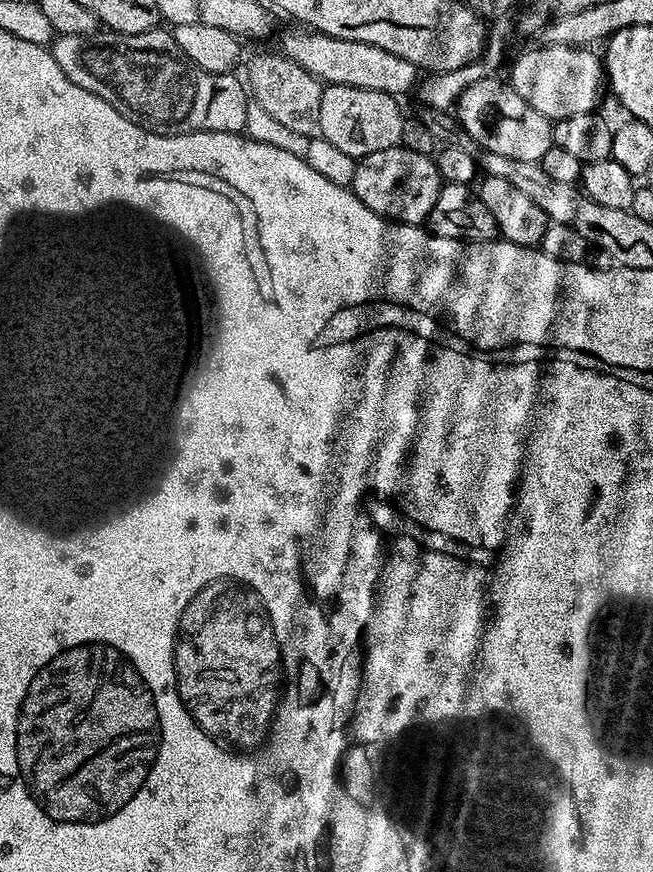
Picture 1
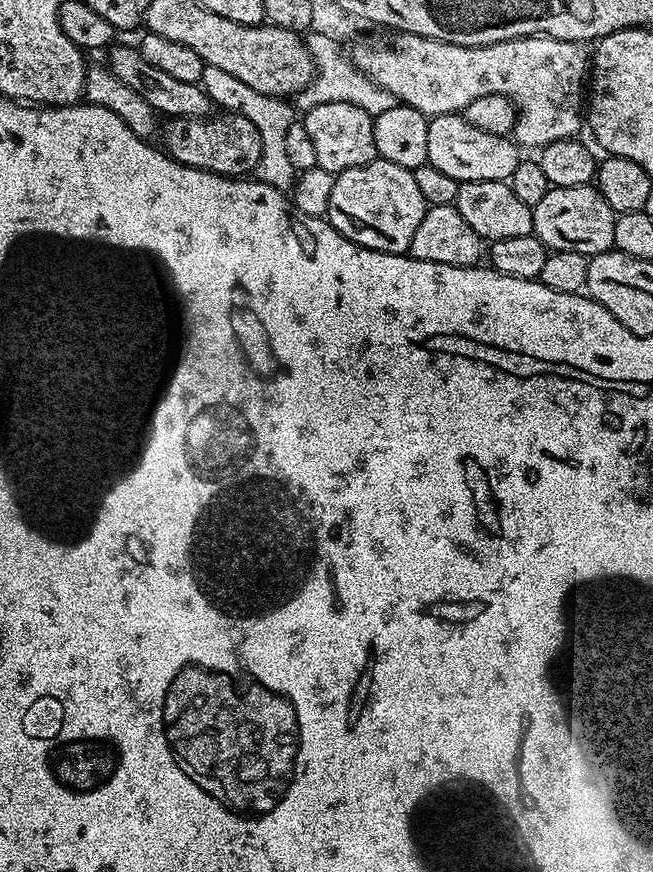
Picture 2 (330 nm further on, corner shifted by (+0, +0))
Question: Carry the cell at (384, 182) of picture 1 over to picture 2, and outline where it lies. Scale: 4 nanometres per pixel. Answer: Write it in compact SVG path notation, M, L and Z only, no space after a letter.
M377 158L366 166L354 166L345 172L335 173L335 178L326 217L328 223L333 224L347 240L358 246L366 246L379 252L407 253L410 242L414 242L414 233L418 231L424 213L430 207L422 198L422 190L418 190L418 182L414 182L413 169Z

